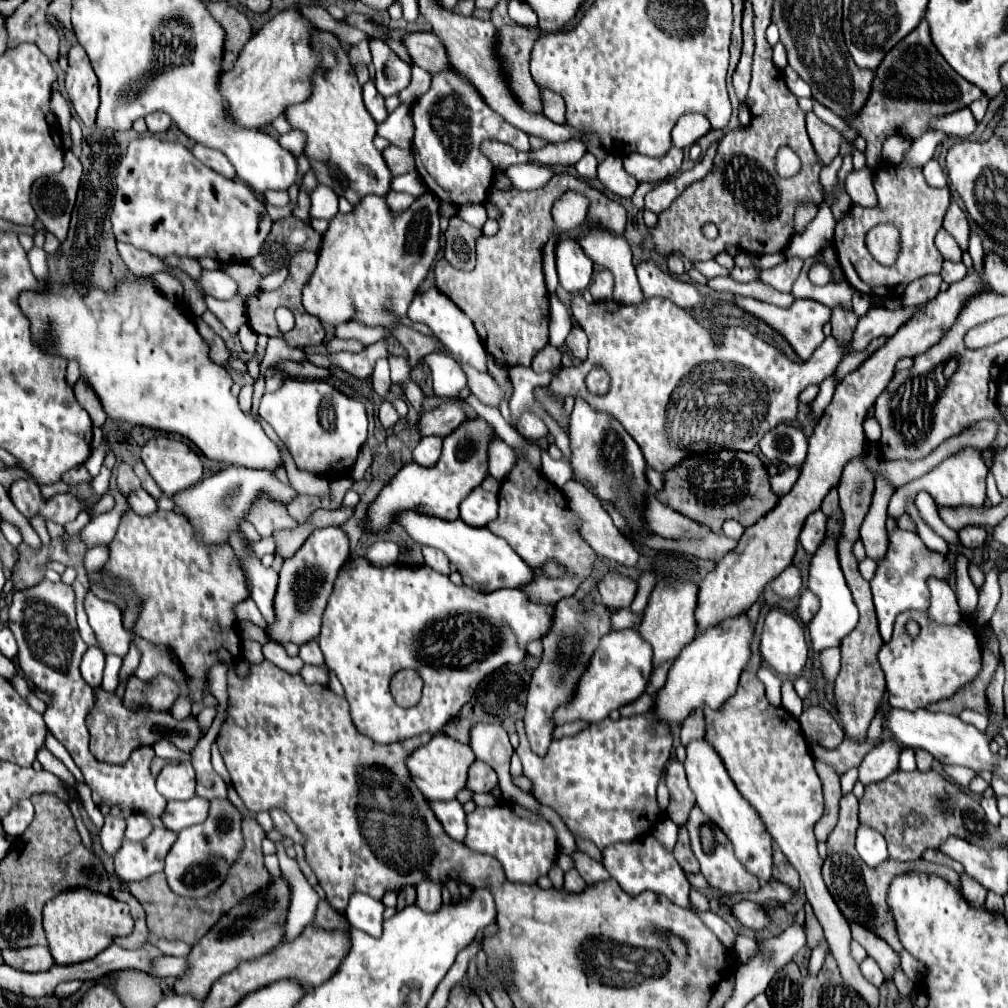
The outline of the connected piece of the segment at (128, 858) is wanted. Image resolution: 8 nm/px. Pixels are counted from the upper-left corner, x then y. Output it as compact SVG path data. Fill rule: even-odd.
M154 828L142 842L124 840L114 856L114 870L120 880L142 880L164 870L164 856L176 842L176 834Z

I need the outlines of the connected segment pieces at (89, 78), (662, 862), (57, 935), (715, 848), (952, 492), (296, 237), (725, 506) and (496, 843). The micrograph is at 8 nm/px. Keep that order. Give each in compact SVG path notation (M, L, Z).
M74 44L68 52L68 74L66 74L66 92L74 106L74 112L84 122L84 126L94 126L96 110L100 104L96 74L88 66L88 56L80 44Z
M646 836L644 840L636 840L632 844L614 844L606 848L602 854L604 854L604 868L620 884L624 892L636 896L644 890L652 890L652 892L664 894L666 898L670 898L674 904L682 908L690 906L690 900L688 900L690 882L686 880L684 870L680 870L680 864L676 862L674 854L666 850L656 838Z
M76 888L58 894L44 908L44 930L48 948L54 962L62 966L92 960L92 956L100 954L100 950L106 950L114 942L114 938L130 934L132 926L134 922L124 902L118 902L108 894L92 892L88 888Z
M698 806L692 808L688 822L684 826L690 834L692 852L700 862L700 872L704 874L704 878L710 882L712 888L716 888L720 892L756 892L756 890L760 890L760 880L752 872L748 872L744 864L740 864L736 860L734 848L732 848L732 842L728 840L728 836L706 814L702 814L702 810Z
M964 448L962 452L946 458L944 462L940 462L936 468L932 468L926 476L898 488L890 500L888 506L888 514L892 518L898 518L904 514L904 506L906 506L906 498L914 498L916 492L924 490L928 492L934 502L938 506L948 506L948 508L956 508L956 506L982 506L986 500L986 474L988 468L984 464L984 460L980 458L980 452L976 448Z
M294 216L282 218L274 222L274 228L270 236L266 238L266 244L262 252L252 258L248 264L258 270L262 276L268 276L282 266L288 266L290 258L300 250L312 250L318 252L322 246L322 236L312 230L308 222L302 222Z
M704 452L688 456L684 462L666 472L664 488L658 492L658 498L676 508L676 512L708 526L712 532L720 532L726 518L738 520L744 528L748 528L778 502L768 482L770 478L766 466L752 452Z
M516 802L476 808L466 816L466 822L468 834L464 838L464 844L472 852L496 858L502 864L502 870L510 882L536 882L540 876L546 876L550 868L556 866L558 858L556 830L544 816Z

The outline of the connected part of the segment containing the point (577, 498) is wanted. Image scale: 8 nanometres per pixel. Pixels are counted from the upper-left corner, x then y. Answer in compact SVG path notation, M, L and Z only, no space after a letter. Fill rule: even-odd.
M574 480L566 482L562 490L570 502L570 508L580 514L580 534L586 538L586 542L590 542L594 552L624 566L634 566L638 562L636 548L628 538L616 532L610 516L602 510L600 502Z

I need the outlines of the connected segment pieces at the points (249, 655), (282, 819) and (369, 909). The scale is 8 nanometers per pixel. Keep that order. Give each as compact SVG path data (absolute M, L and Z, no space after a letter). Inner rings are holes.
M245 639L242 642L242 656L251 664L258 664L264 660L261 645L253 640Z
M270 810L270 816L272 816L274 826L276 826L278 832L282 832L284 836L288 836L294 842L298 842L298 844L304 846L304 834L300 834L300 830L296 828L296 824L290 820L290 816L286 812L282 812L282 810Z
M362 892L352 894L352 898L346 906L346 918L348 918L350 926L358 928L374 938L378 938L382 934L382 912L384 912L384 904Z

